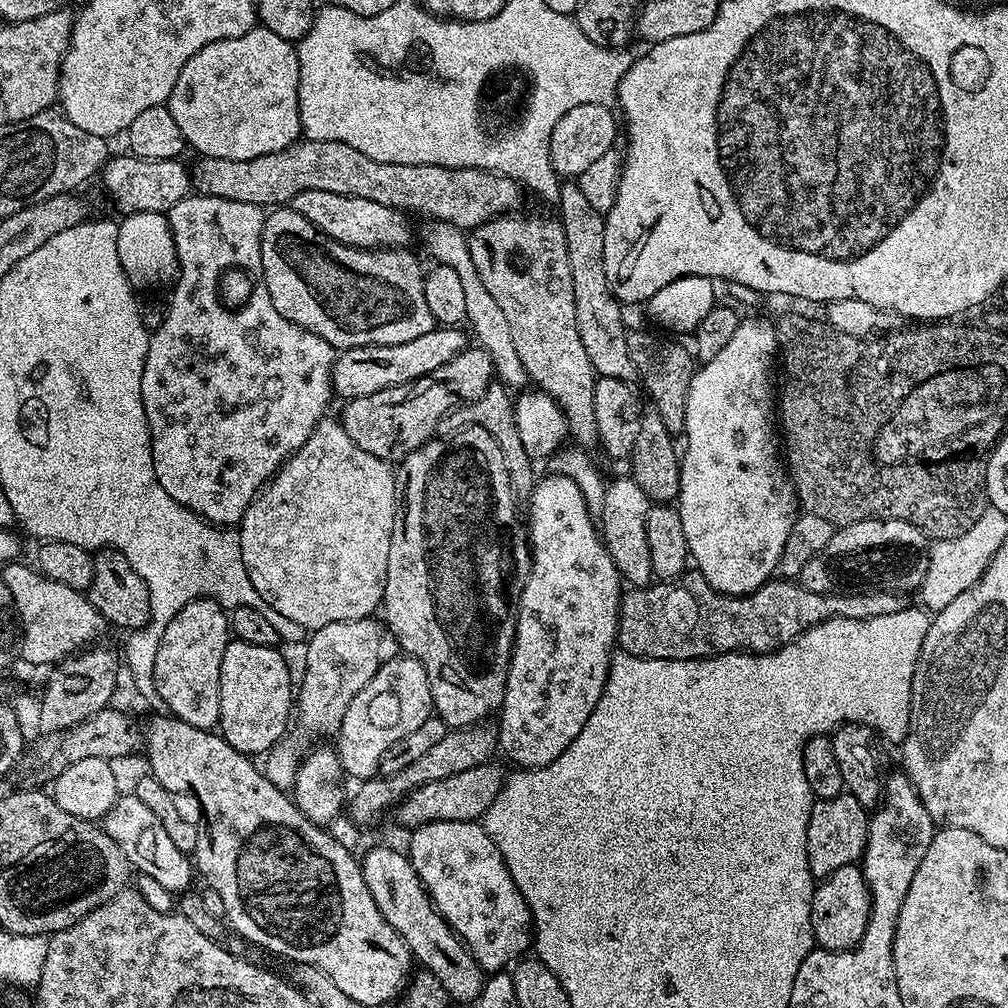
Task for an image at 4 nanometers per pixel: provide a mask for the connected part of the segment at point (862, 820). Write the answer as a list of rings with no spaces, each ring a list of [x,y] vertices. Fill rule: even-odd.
[[[841,794],[829,800],[816,800],[810,810],[810,822],[806,830],[806,850],[813,877],[829,876],[847,864],[856,864],[863,857],[868,841],[869,809],[859,804],[849,794]]]

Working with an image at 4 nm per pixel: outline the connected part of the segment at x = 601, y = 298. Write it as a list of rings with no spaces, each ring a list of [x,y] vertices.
[[[576,182],[561,183],[558,207],[558,219],[566,234],[566,254],[570,258],[570,282],[574,282],[574,314],[578,318],[578,334],[582,338],[582,346],[590,358],[592,369],[596,371],[597,377],[635,381],[636,367],[628,345],[624,316],[620,313],[622,305],[612,295],[612,288],[606,282],[605,213],[590,206]]]

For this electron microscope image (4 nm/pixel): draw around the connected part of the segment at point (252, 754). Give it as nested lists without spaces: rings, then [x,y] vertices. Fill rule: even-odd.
[[[235,638],[229,639],[226,646],[226,654],[222,654],[222,670],[220,671],[220,722],[218,725],[219,735],[234,750],[243,752],[249,758],[256,758],[256,755],[271,752],[275,744],[285,739],[284,731],[289,731],[290,721],[294,716],[294,676],[284,661],[279,647],[250,646],[250,642],[242,642]]]

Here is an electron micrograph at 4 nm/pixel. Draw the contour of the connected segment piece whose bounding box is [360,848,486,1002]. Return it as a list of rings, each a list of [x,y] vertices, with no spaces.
[[[372,848],[362,856],[360,865],[366,878],[366,886],[370,890],[370,898],[378,906],[382,918],[390,922],[390,926],[403,938],[413,957],[420,960],[423,967],[442,986],[446,986],[449,997],[453,1001],[480,999],[480,991],[486,976],[480,971],[478,962],[469,952],[467,944],[452,931],[452,927],[440,917],[440,912],[432,904],[424,883],[418,878],[411,860],[403,851],[396,848]]]

